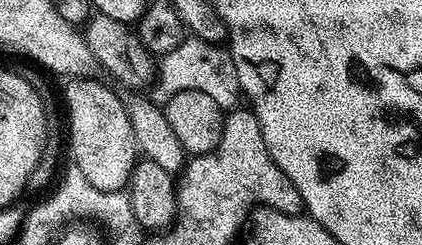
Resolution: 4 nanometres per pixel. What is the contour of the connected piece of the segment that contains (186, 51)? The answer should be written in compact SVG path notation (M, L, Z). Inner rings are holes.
M192 35L186 36L177 49L162 56L151 97L154 102L163 105L181 91L206 93L224 111L236 108L238 99L241 99L241 89L230 52L220 44L201 41Z

